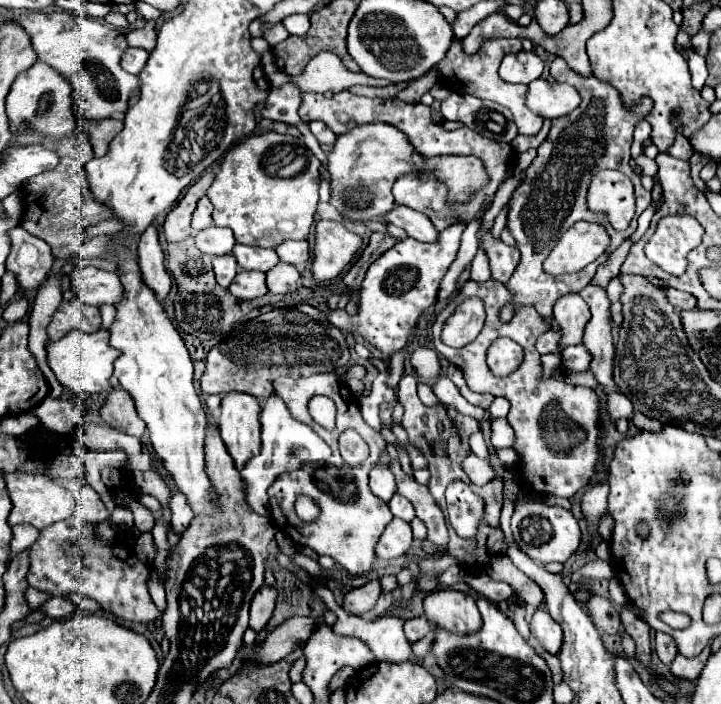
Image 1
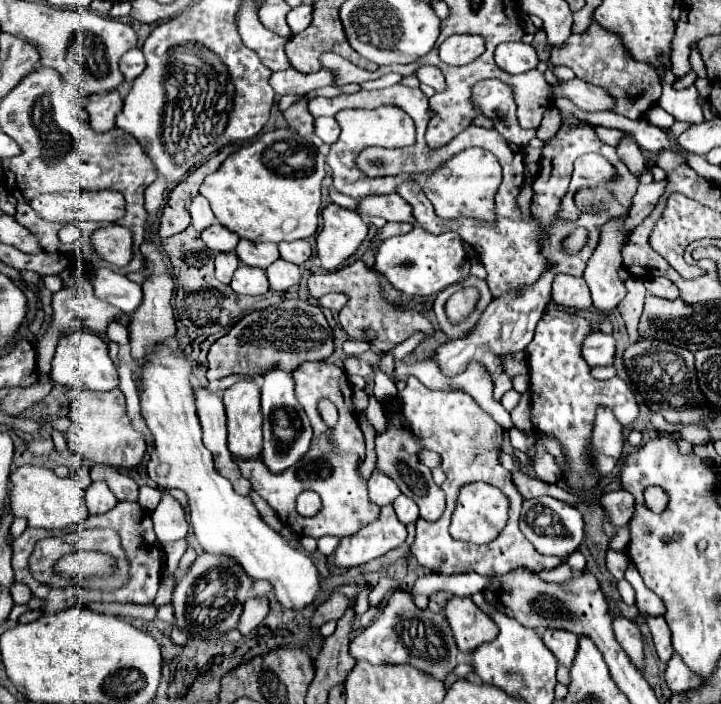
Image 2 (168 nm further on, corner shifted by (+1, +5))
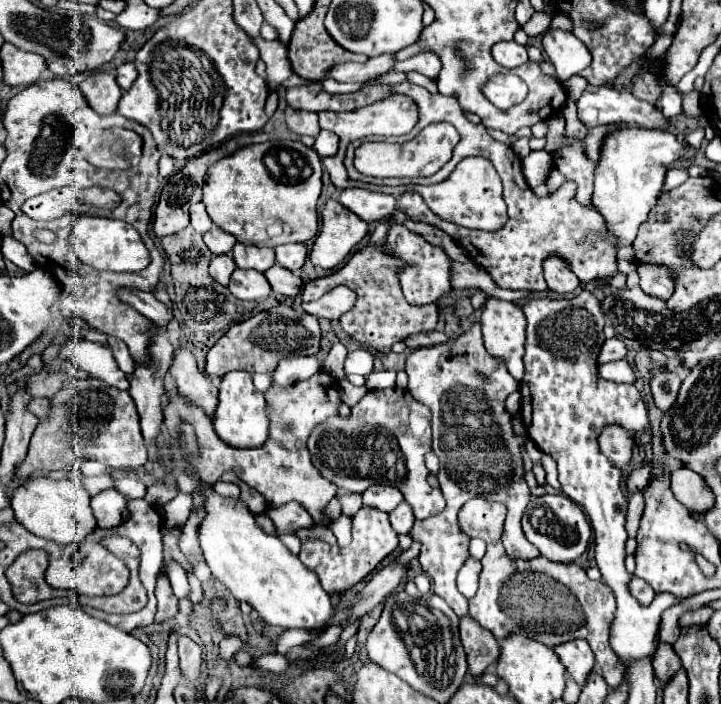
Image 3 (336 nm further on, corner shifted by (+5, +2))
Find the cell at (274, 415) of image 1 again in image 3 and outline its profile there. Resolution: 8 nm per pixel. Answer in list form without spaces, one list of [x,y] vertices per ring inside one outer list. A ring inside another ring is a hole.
[[[318,355],[292,357],[292,359],[280,361],[276,371],[272,373],[272,379],[274,379],[274,385],[290,385],[306,377],[312,377],[314,373],[318,373],[318,369],[320,369]]]

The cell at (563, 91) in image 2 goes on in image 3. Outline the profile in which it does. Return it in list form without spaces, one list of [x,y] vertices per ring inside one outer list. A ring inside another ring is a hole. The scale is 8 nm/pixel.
[[[588,87],[582,93],[582,97],[578,99],[578,119],[584,125],[590,125],[590,127],[610,125],[610,123],[636,123],[636,125],[640,125],[644,129],[656,129],[656,131],[660,129],[660,131],[664,131],[670,125],[668,119],[662,115],[662,109],[658,109],[656,105],[636,99],[628,91],[616,91],[616,89],[610,89],[610,87],[598,87],[598,89]]]

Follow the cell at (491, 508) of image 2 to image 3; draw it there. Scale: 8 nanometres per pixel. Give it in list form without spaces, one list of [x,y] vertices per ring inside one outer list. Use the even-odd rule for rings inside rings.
[[[482,497],[470,499],[460,511],[462,531],[488,543],[486,555],[482,557],[480,587],[470,599],[470,617],[488,629],[498,641],[504,641],[510,633],[530,637],[548,647],[556,647],[564,641],[586,639],[596,655],[600,675],[610,687],[618,687],[624,667],[608,643],[608,627],[616,609],[610,589],[606,589],[602,581],[588,579],[586,569],[576,563],[554,563],[546,557],[530,561],[508,557],[500,541],[504,517],[504,505],[488,503]]]

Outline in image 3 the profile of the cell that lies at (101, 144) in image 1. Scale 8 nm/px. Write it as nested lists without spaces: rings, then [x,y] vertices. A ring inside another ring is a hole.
[[[94,73],[80,83],[80,89],[84,91],[92,109],[96,109],[100,115],[116,111],[122,97],[122,89],[112,73]]]

